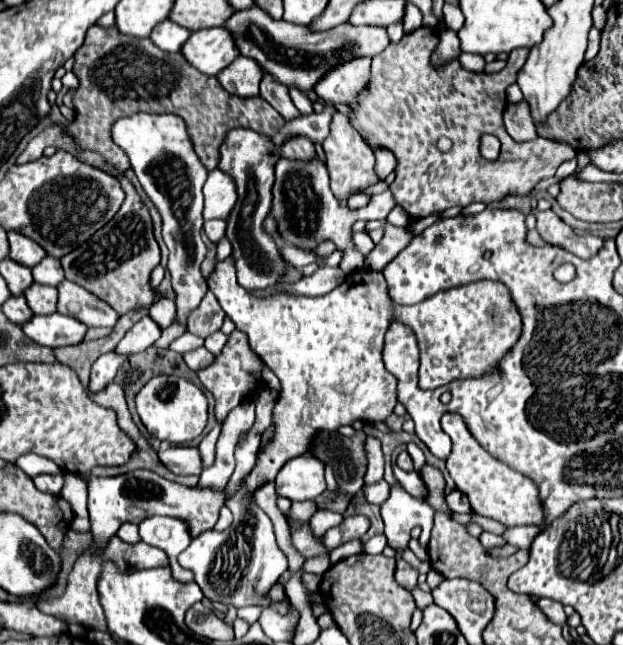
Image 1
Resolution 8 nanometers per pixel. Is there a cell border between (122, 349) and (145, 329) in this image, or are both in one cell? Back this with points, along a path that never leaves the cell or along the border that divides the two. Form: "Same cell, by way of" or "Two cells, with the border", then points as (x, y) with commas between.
Same cell, by way of (135, 338)

